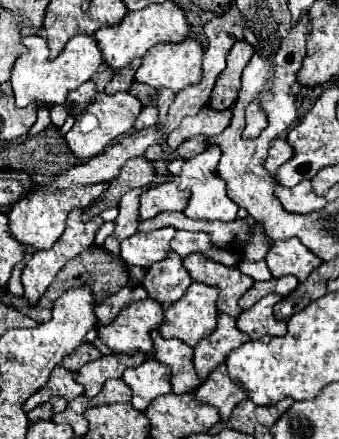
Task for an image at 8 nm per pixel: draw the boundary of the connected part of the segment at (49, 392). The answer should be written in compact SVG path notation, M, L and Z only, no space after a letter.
M59 364L59 366L51 372L49 384L47 384L43 390L37 390L37 392L31 396L31 398L23 404L23 410L29 412L29 410L33 410L35 406L39 406L39 404L51 400L53 396L63 396L63 398L67 398L67 400L73 400L73 398L81 396L83 390L85 390L85 388L75 382L73 372L67 370L67 368L63 368L63 366Z

